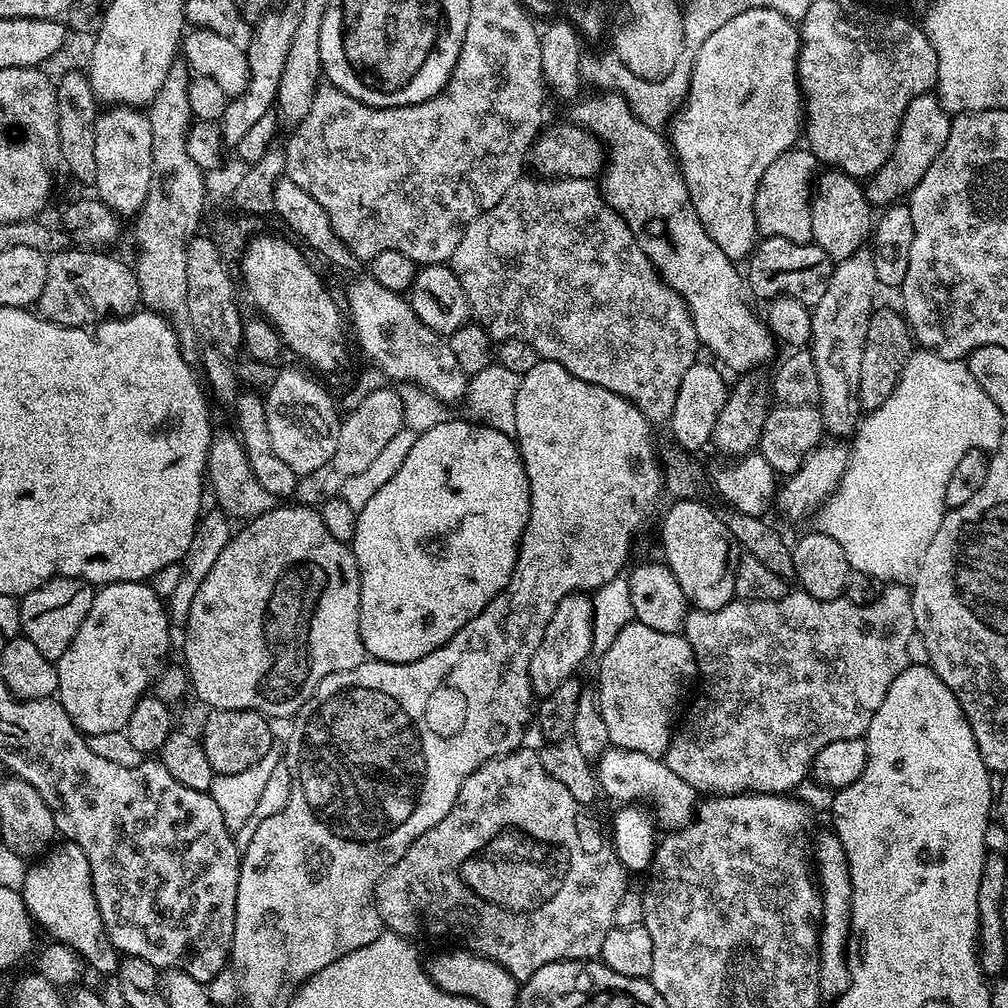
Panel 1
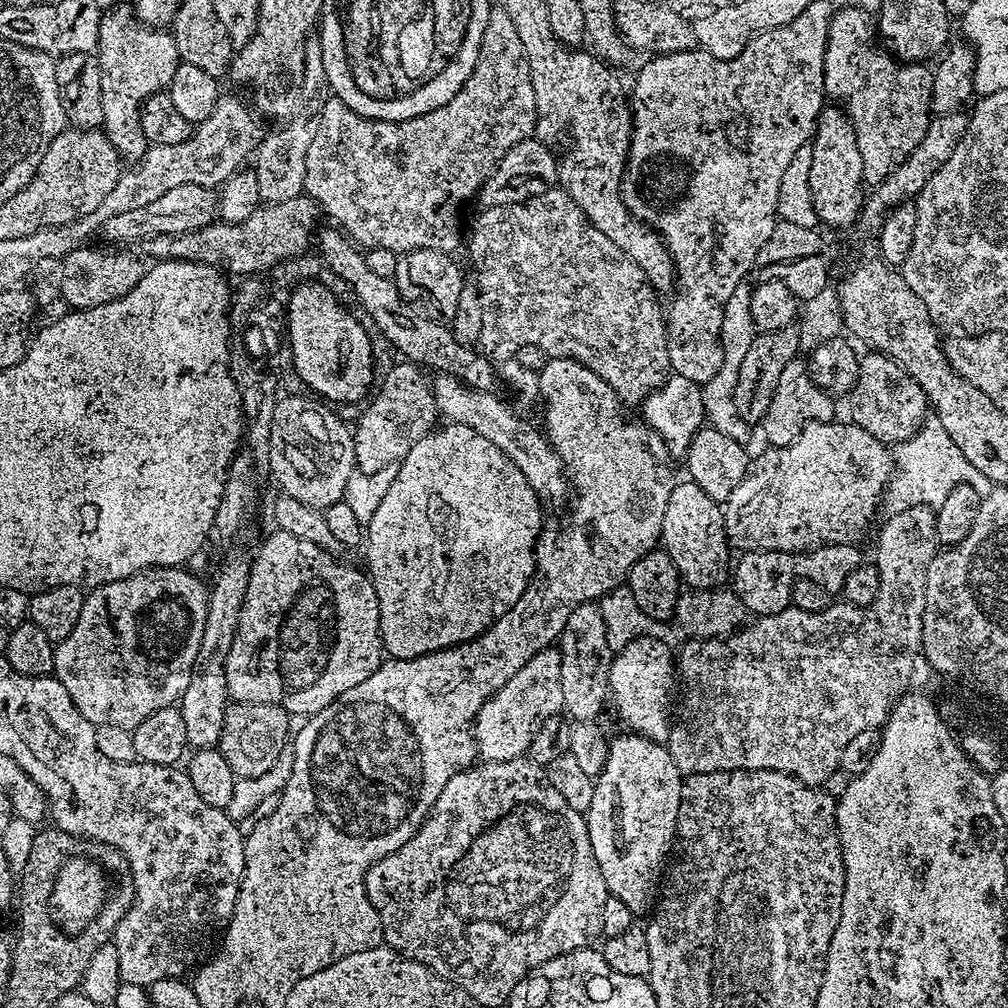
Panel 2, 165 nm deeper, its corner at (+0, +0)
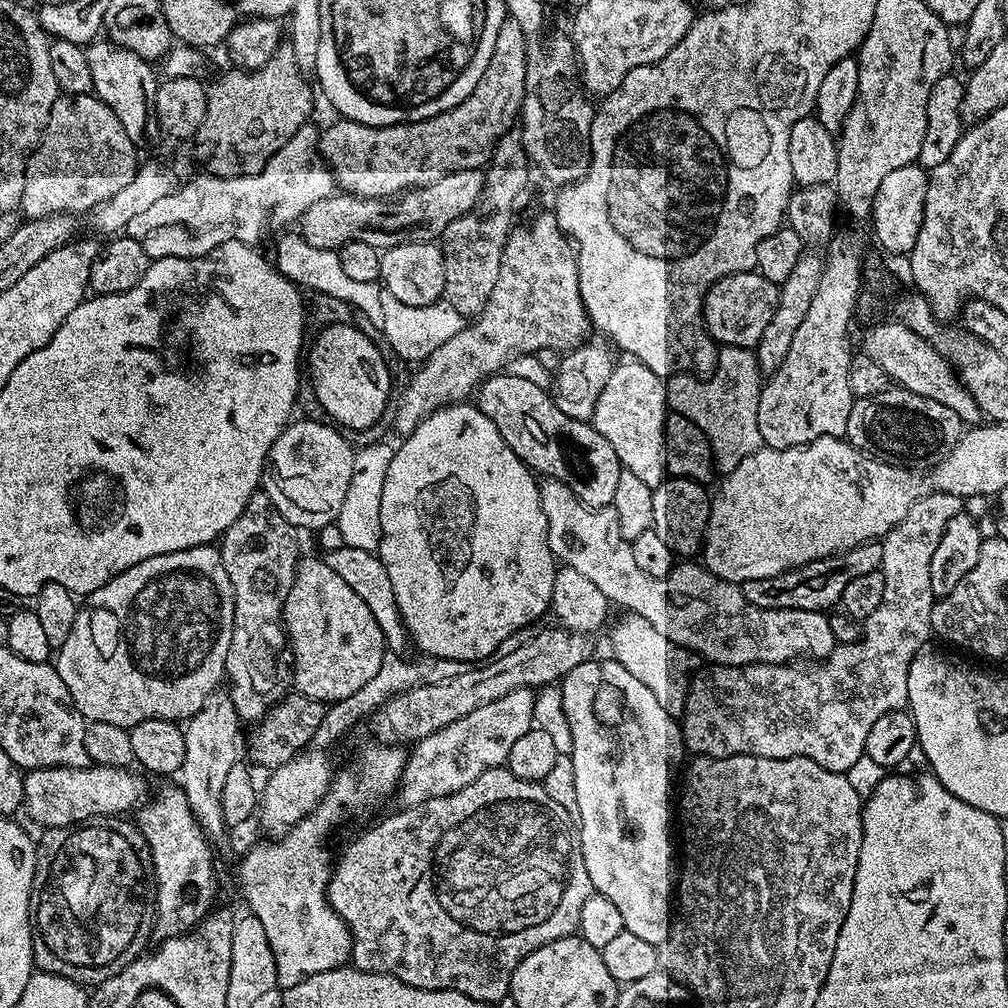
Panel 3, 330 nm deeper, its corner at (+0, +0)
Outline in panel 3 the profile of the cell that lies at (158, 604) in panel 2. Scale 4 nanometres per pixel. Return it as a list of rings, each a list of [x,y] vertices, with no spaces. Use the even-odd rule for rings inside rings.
[[[212,544],[194,546],[186,550],[178,550],[170,554],[158,554],[154,558],[146,558],[138,562],[138,566],[130,566],[122,574],[118,574],[106,586],[87,593],[76,609],[74,630],[70,630],[70,638],[62,642],[54,656],[54,667],[58,678],[66,682],[66,690],[70,690],[70,698],[74,706],[84,715],[85,721],[110,722],[113,726],[122,726],[131,730],[138,722],[147,720],[174,720],[187,722],[206,704],[208,697],[221,687],[225,679],[226,650],[230,650],[230,638],[234,634],[234,592],[230,586],[230,578],[226,575],[226,566],[222,566],[219,547]]]

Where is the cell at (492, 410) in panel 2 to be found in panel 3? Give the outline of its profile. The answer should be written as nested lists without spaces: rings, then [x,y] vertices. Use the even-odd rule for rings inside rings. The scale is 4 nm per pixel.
[[[547,478],[539,481],[540,485],[540,501],[542,502],[542,514],[546,514],[546,530],[548,531],[548,545],[552,551],[552,555],[556,557],[557,561],[563,567],[573,568],[579,570],[585,578],[590,578],[590,582],[594,582],[594,586],[598,586],[598,590],[602,590],[602,594],[606,594],[609,605],[616,604],[625,613],[637,616],[638,618],[646,618],[646,622],[650,622],[650,626],[654,626],[654,630],[658,630],[658,634],[666,634],[666,638],[670,638],[670,642],[676,645],[681,650],[687,650],[689,653],[695,654],[697,652],[700,656],[705,656],[708,662],[719,666],[722,664],[729,664],[730,666],[742,666],[743,664],[790,664],[799,661],[800,656],[809,656],[807,659],[812,662],[819,662],[824,657],[829,656],[830,653],[836,649],[836,639],[834,638],[834,630],[830,630],[830,622],[828,616],[824,612],[811,612],[810,610],[790,610],[789,608],[759,608],[750,602],[746,602],[746,598],[742,594],[740,585],[731,584],[722,578],[718,578],[714,573],[708,571],[700,562],[680,562],[677,563],[671,570],[667,578],[659,580],[650,574],[646,574],[634,563],[634,550],[632,549],[631,540],[622,538],[620,533],[620,523],[618,522],[618,514],[615,507],[609,506],[607,508],[591,508],[586,506],[576,495],[574,490],[570,490],[568,484],[563,484],[557,480],[550,480]]]

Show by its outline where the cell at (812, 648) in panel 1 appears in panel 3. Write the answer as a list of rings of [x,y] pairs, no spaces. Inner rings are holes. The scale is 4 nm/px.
[[[932,492],[929,496],[924,496],[918,502],[914,502],[914,506],[910,506],[910,514],[906,514],[906,518],[902,518],[902,522],[898,522],[898,526],[894,526],[894,530],[890,530],[882,537],[882,562],[880,563],[880,571],[884,573],[886,578],[886,594],[882,594],[882,606],[878,606],[878,610],[874,610],[874,614],[870,614],[862,622],[862,635],[859,640],[855,640],[852,644],[837,644],[829,656],[824,657],[819,662],[809,663],[809,668],[803,668],[803,663],[793,662],[790,664],[743,664],[742,666],[730,666],[722,664],[719,666],[708,666],[705,672],[700,672],[696,677],[687,681],[688,692],[684,695],[684,711],[679,717],[678,723],[680,732],[684,735],[684,747],[689,753],[696,756],[713,756],[714,758],[726,758],[727,756],[761,756],[762,758],[782,758],[789,760],[795,756],[805,756],[814,762],[818,762],[818,766],[826,766],[826,770],[834,770],[835,772],[846,773],[850,770],[850,766],[862,758],[864,747],[866,746],[866,738],[870,735],[870,730],[874,726],[874,722],[878,722],[878,718],[882,718],[882,714],[887,712],[898,712],[908,707],[908,671],[910,670],[910,662],[914,662],[916,653],[925,647],[924,644],[928,640],[928,636],[933,635],[932,630],[932,605],[934,597],[930,590],[930,558],[934,558],[934,550],[938,550],[938,541],[942,538],[942,530],[946,530],[946,522],[950,522],[950,518],[954,518],[954,514],[962,511],[961,497],[954,494],[946,494],[945,492]]]

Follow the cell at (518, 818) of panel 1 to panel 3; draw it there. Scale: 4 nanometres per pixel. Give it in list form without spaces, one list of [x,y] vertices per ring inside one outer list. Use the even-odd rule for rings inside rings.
[[[507,766],[486,770],[486,774],[474,778],[470,786],[462,786],[462,790],[454,790],[454,794],[430,798],[400,811],[404,812],[396,812],[378,821],[373,828],[366,829],[338,856],[328,880],[328,905],[340,915],[352,935],[351,967],[363,972],[385,972],[422,990],[449,988],[451,992],[461,992],[490,1006],[496,1005],[499,1000],[509,999],[512,975],[514,970],[518,970],[518,962],[522,962],[526,954],[538,950],[538,946],[546,946],[546,942],[573,935],[580,927],[586,898],[594,894],[590,874],[586,874],[586,862],[582,858],[577,821],[572,820],[570,814],[566,814],[566,810],[550,798],[550,794],[546,794],[543,783],[518,778],[510,774]]]

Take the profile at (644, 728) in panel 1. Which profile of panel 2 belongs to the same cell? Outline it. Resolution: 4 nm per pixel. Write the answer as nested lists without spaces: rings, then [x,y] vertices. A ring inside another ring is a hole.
[[[643,636],[634,642],[630,642],[622,651],[615,653],[612,657],[612,665],[610,666],[610,678],[608,679],[608,691],[610,693],[611,703],[616,703],[616,712],[620,715],[620,720],[625,724],[625,729],[631,730],[635,735],[644,736],[648,740],[653,740],[655,744],[664,744],[668,739],[670,730],[672,729],[672,722],[674,719],[674,696],[672,700],[672,683],[675,685],[678,680],[678,668],[674,663],[674,652],[671,652],[666,645],[663,644],[663,639],[654,636]]]

